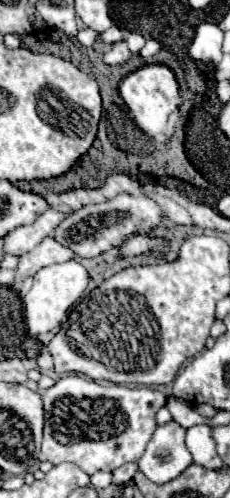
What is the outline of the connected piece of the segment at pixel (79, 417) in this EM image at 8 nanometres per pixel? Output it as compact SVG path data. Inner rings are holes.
M66 376L60 378L52 388L42 394L44 410L46 410L46 424L44 424L44 440L40 460L48 460L52 464L72 462L82 472L94 474L98 470L112 472L126 462L136 462L144 454L144 446L152 438L156 430L154 416L166 404L168 396L150 386L120 386L120 384L96 384L84 376Z

